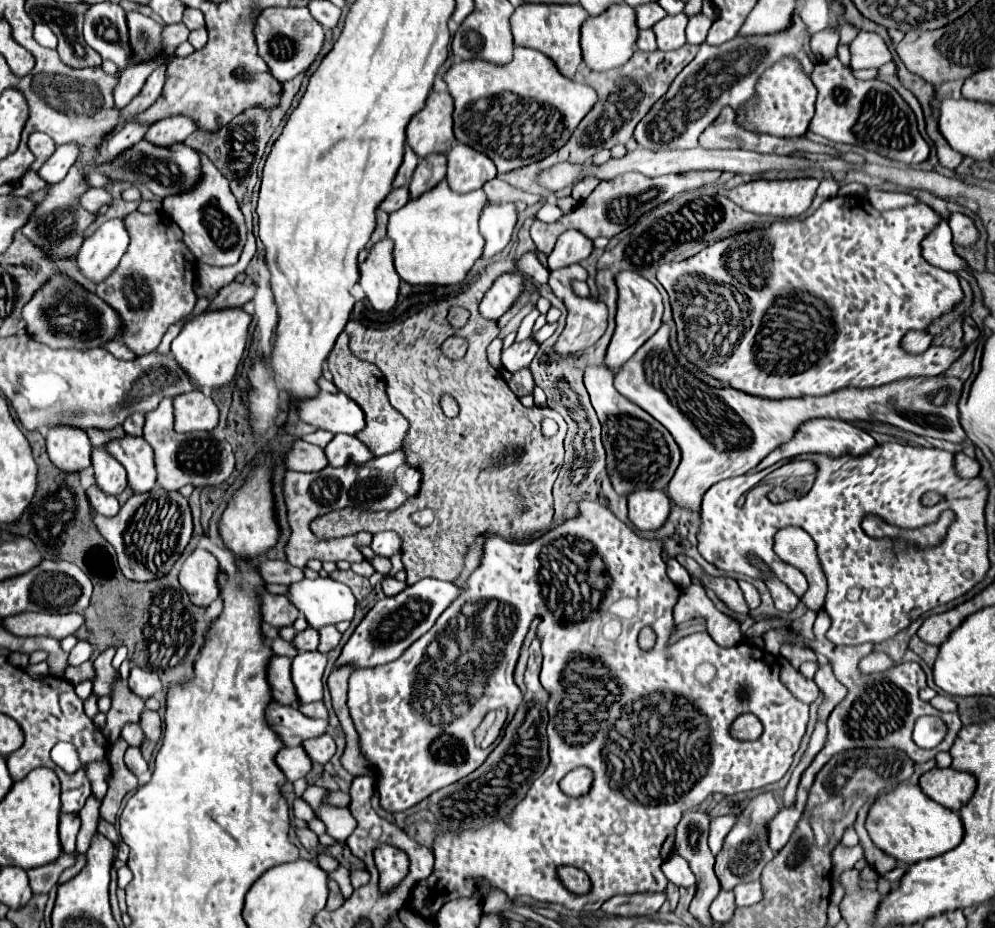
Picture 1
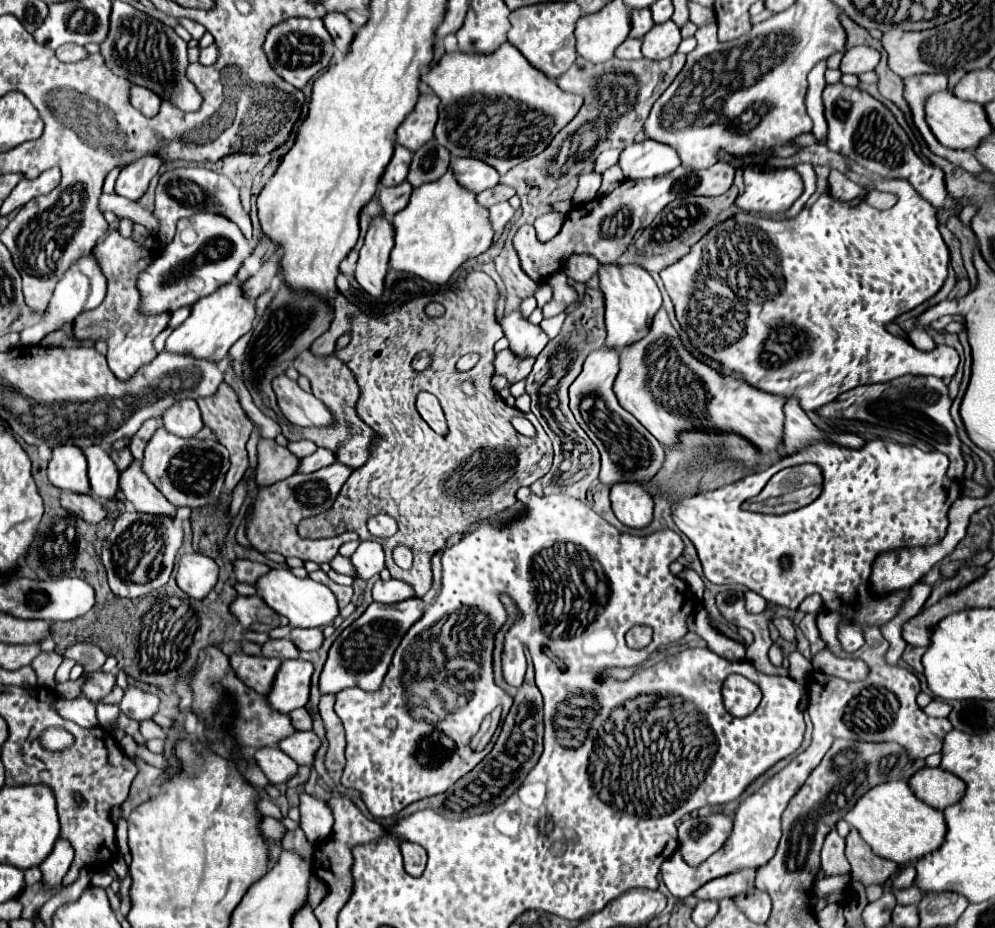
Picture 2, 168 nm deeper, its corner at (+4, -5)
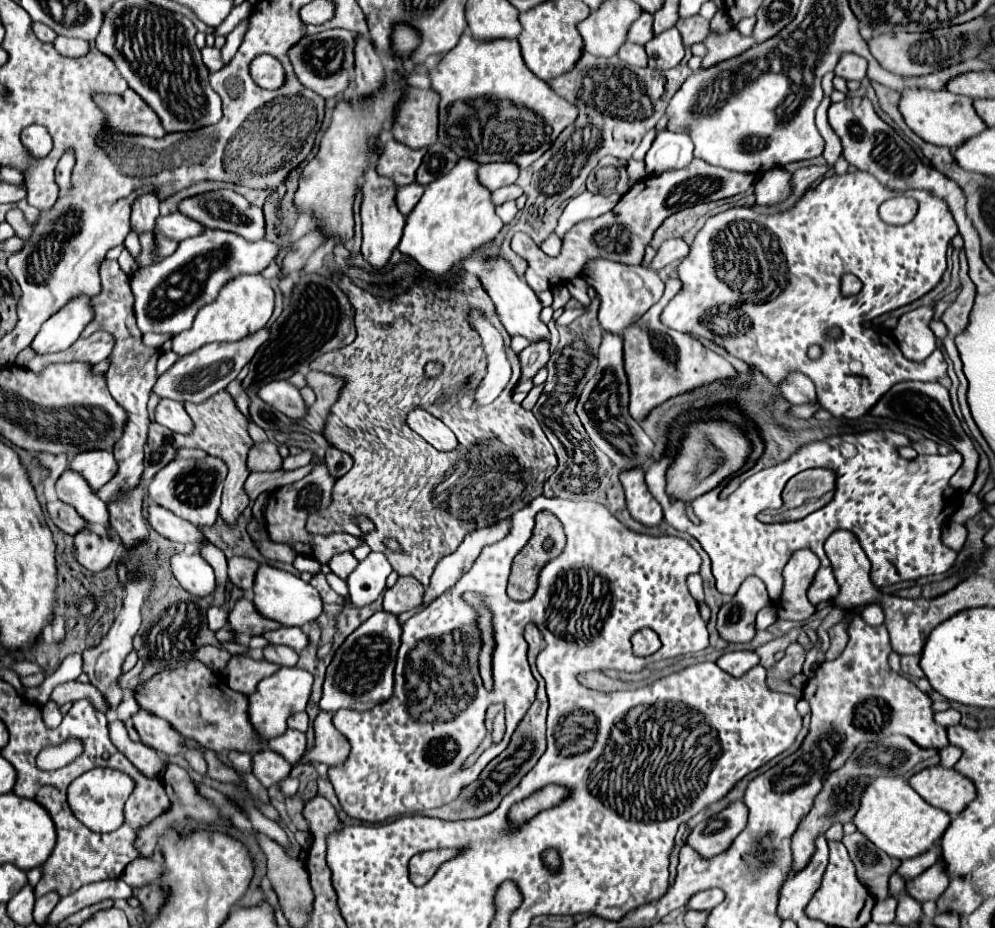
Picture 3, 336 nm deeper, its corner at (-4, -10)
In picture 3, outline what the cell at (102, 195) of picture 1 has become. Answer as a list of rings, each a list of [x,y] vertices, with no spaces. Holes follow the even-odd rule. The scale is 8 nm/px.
[[[174,212],[168,216],[160,216],[156,220],[156,230],[160,230],[164,236],[168,236],[176,242],[182,242],[186,238],[202,234],[202,230],[206,230],[206,228],[200,222],[194,222],[192,218],[188,218],[186,214]]]

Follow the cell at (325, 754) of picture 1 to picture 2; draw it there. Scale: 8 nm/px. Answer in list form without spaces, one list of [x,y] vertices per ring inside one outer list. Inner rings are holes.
[[[298,731],[290,737],[286,737],[284,741],[280,741],[278,747],[284,749],[284,753],[290,755],[298,765],[310,767],[316,761],[316,753],[320,749],[320,739],[314,731]]]

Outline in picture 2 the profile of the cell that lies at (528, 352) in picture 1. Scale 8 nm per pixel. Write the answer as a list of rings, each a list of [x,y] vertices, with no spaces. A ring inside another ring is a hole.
[[[512,311],[510,315],[502,317],[500,325],[504,329],[506,339],[510,341],[510,351],[518,359],[538,357],[538,353],[548,343],[548,337],[542,331],[542,327],[540,325],[532,325],[530,321],[522,319],[522,315],[518,311]]]

